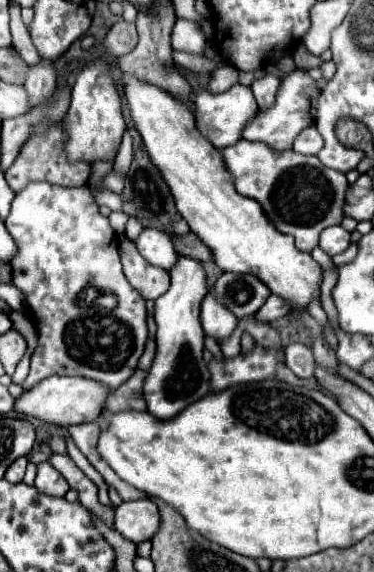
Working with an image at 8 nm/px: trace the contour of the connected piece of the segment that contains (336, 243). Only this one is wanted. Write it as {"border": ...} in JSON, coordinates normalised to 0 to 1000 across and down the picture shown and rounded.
{"border":[[[882,395],[856,409],[856,434],[877,448],[898,448],[936,430],[936,406],[914,395]]]}

